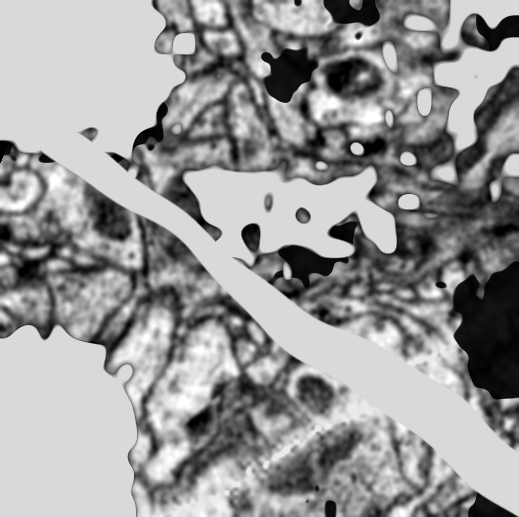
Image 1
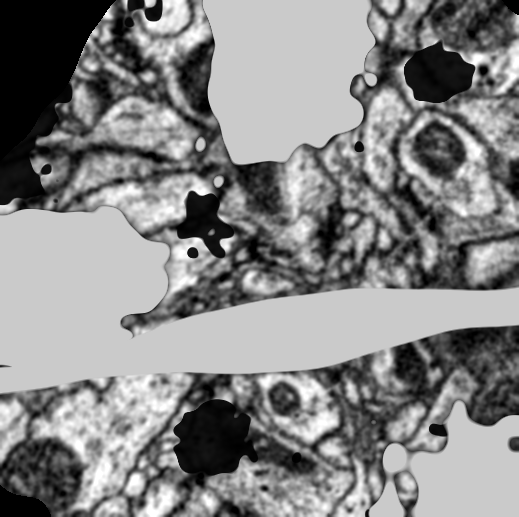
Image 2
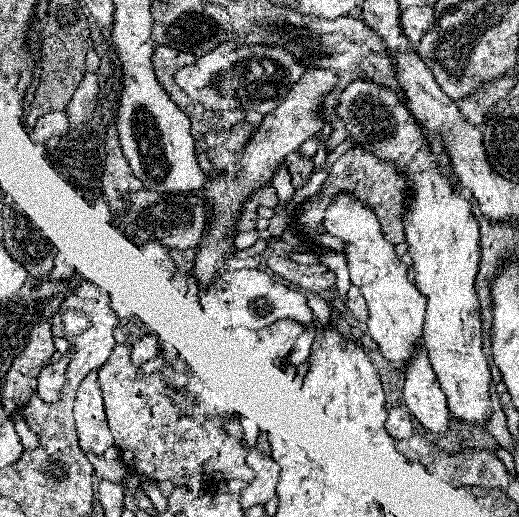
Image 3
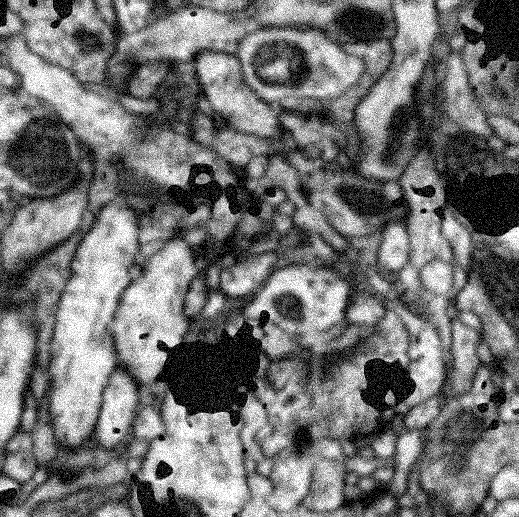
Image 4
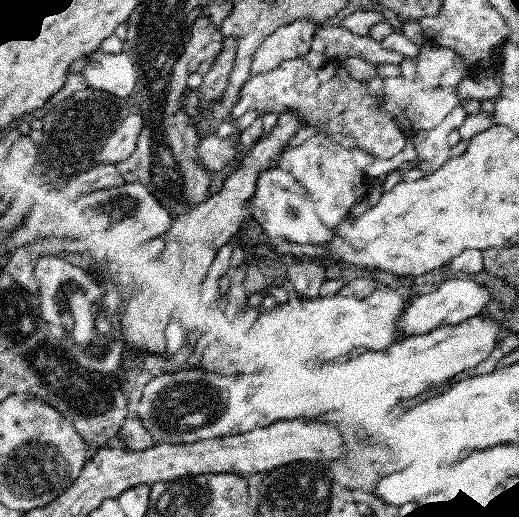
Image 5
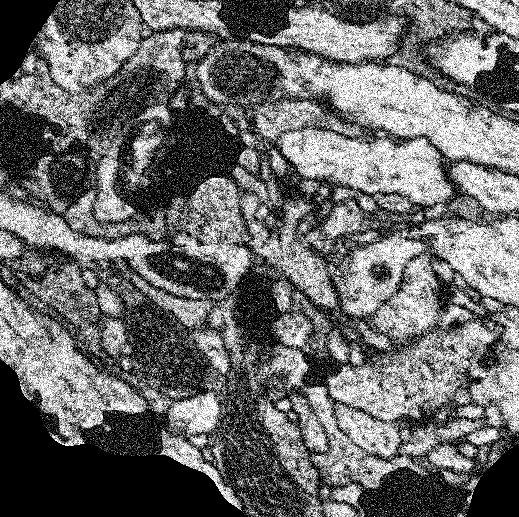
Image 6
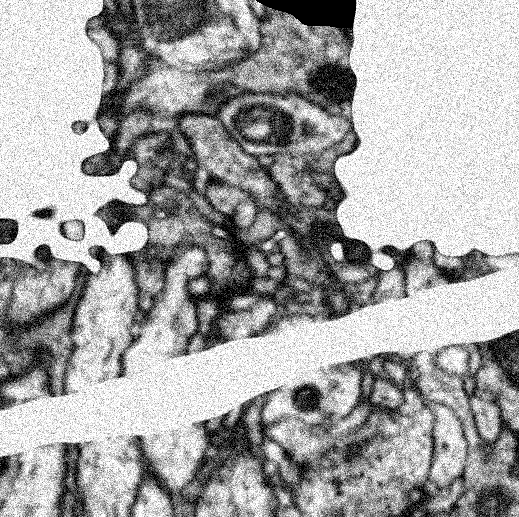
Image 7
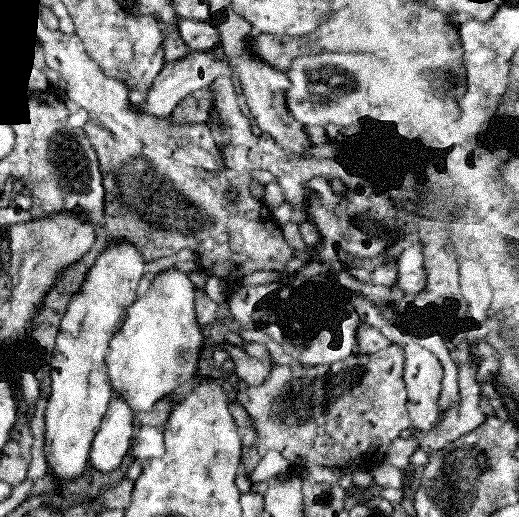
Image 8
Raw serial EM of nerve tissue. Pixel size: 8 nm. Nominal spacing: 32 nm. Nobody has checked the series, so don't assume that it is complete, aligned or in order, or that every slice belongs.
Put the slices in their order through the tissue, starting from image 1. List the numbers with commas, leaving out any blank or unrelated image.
1, 8, 2, 4, 7, 3, 6, 5

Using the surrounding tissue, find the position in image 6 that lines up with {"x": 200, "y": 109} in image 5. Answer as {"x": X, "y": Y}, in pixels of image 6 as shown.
{"x": 286, "y": 375}

